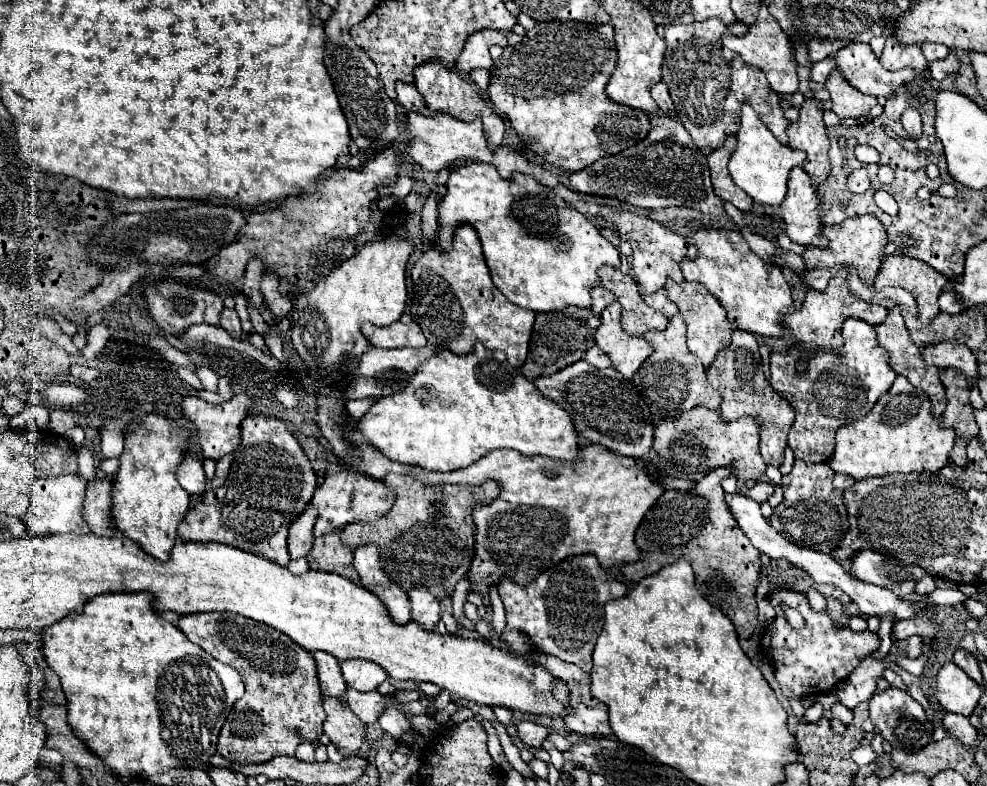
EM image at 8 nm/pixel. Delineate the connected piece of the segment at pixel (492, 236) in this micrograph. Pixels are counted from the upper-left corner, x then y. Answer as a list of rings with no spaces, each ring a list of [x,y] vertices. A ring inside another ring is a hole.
[[[472,162],[468,166],[458,166],[456,170],[452,170],[448,180],[448,194],[438,206],[438,240],[448,246],[456,226],[464,222],[472,224],[480,236],[494,286],[520,308],[528,308],[534,312],[552,312],[566,306],[590,308],[590,290],[600,284],[600,278],[596,274],[598,268],[604,264],[620,268],[620,252],[598,232],[598,228],[586,216],[582,216],[574,206],[556,198],[552,192],[522,196],[524,182],[526,178],[506,180],[492,164],[484,162]]]

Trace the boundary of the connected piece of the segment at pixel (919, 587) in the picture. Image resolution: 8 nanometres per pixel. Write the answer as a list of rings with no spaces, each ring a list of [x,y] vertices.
[[[924,576],[924,578],[922,578],[918,584],[916,584],[914,592],[916,592],[918,596],[926,596],[926,594],[934,592],[934,588],[936,588],[936,584],[934,584],[934,578],[932,578],[932,576]]]

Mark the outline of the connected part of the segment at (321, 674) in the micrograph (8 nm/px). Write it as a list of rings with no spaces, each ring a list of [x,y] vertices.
[[[312,652],[316,666],[318,666],[318,678],[320,678],[320,690],[324,696],[342,698],[346,692],[346,682],[340,672],[338,660],[334,656],[328,656],[326,652]]]

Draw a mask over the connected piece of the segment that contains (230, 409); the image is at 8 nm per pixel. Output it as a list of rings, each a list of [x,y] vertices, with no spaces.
[[[232,384],[232,386],[234,386],[234,396],[228,402],[208,404],[198,396],[186,396],[180,404],[182,416],[196,426],[196,434],[200,438],[200,448],[202,448],[204,458],[220,460],[222,456],[232,454],[236,450],[236,446],[240,444],[240,422],[244,420],[244,416],[250,414],[254,398],[248,396],[240,384]]]

